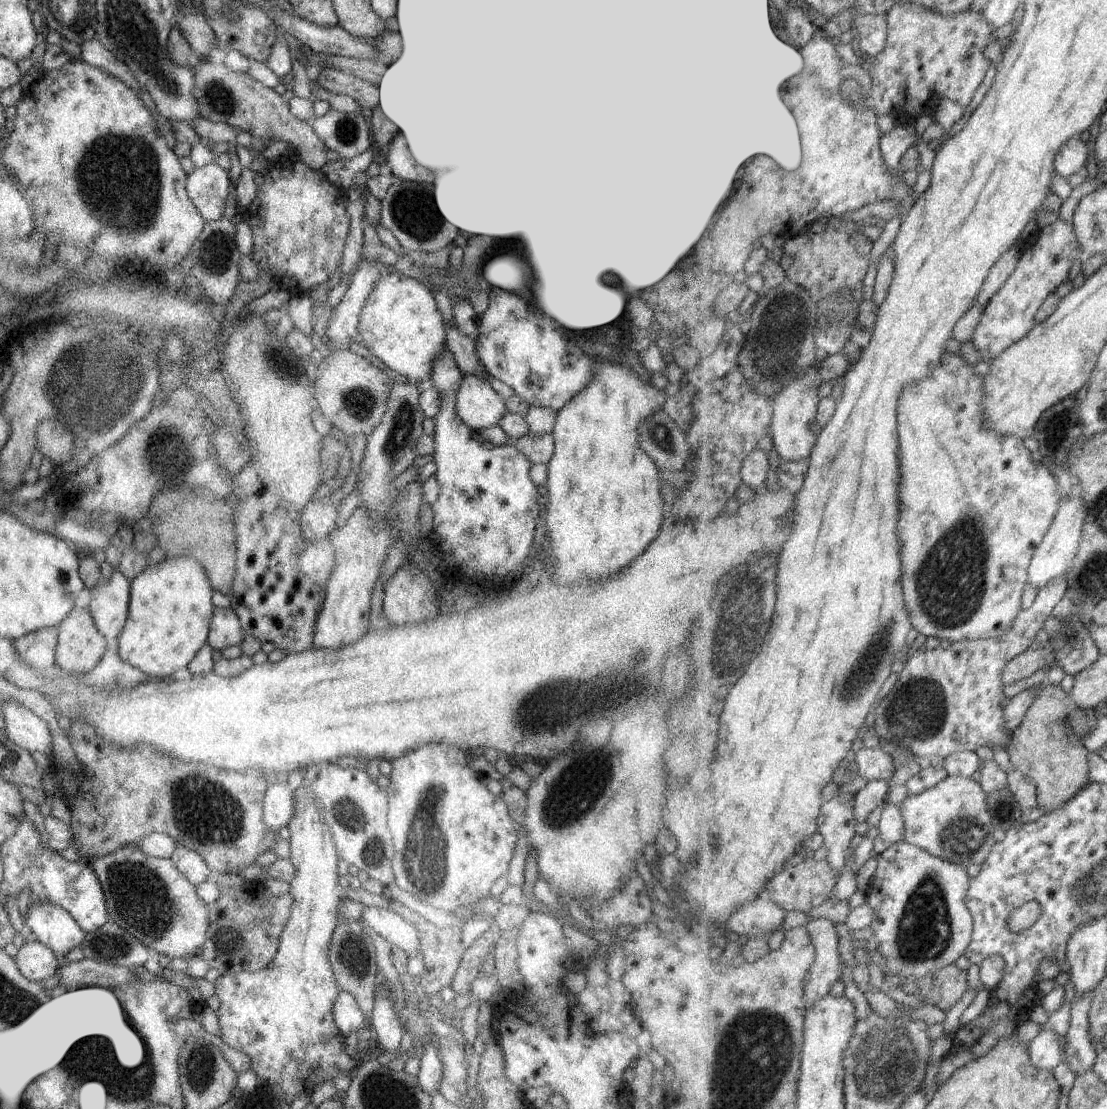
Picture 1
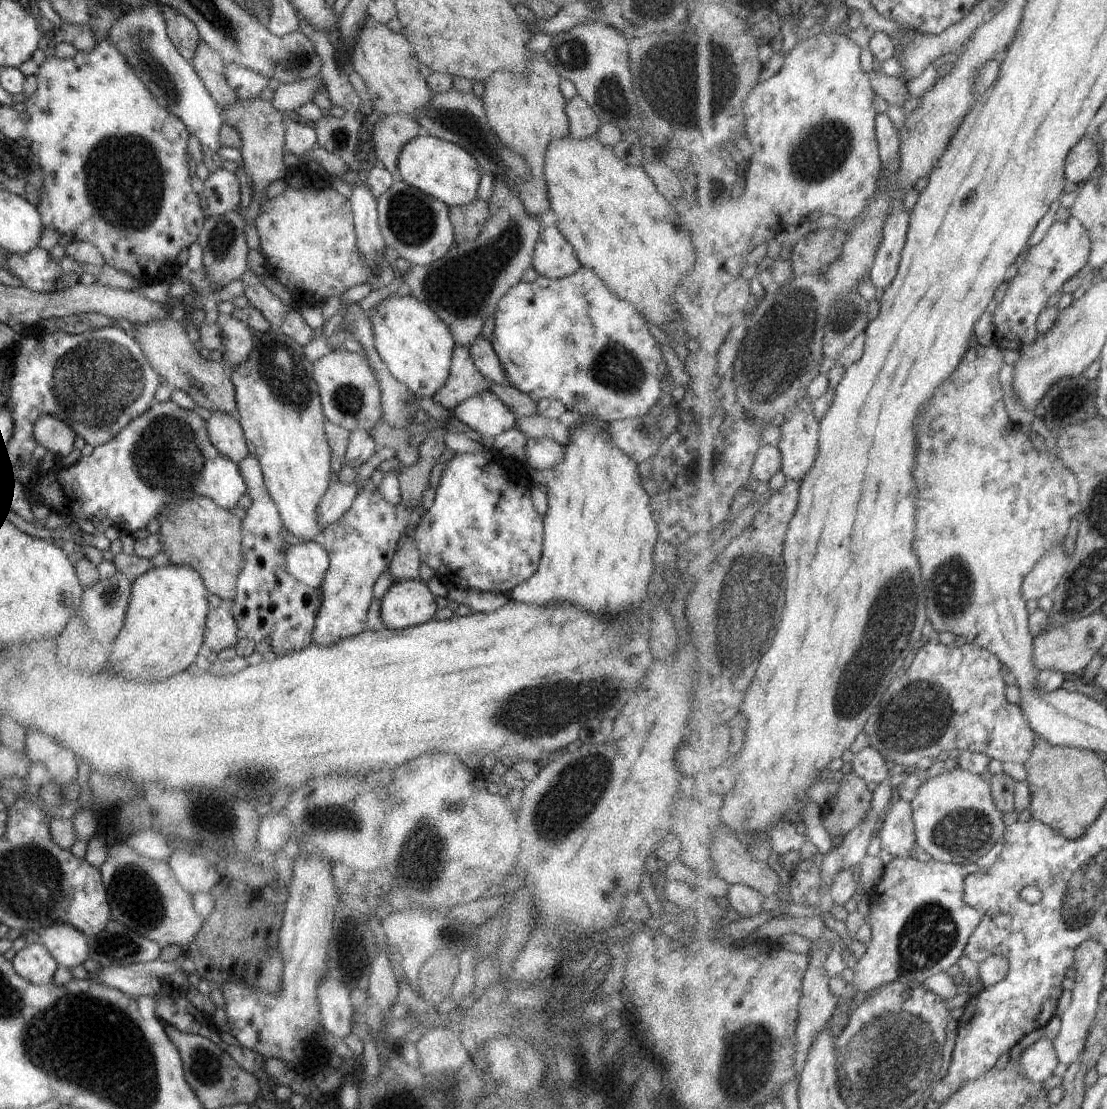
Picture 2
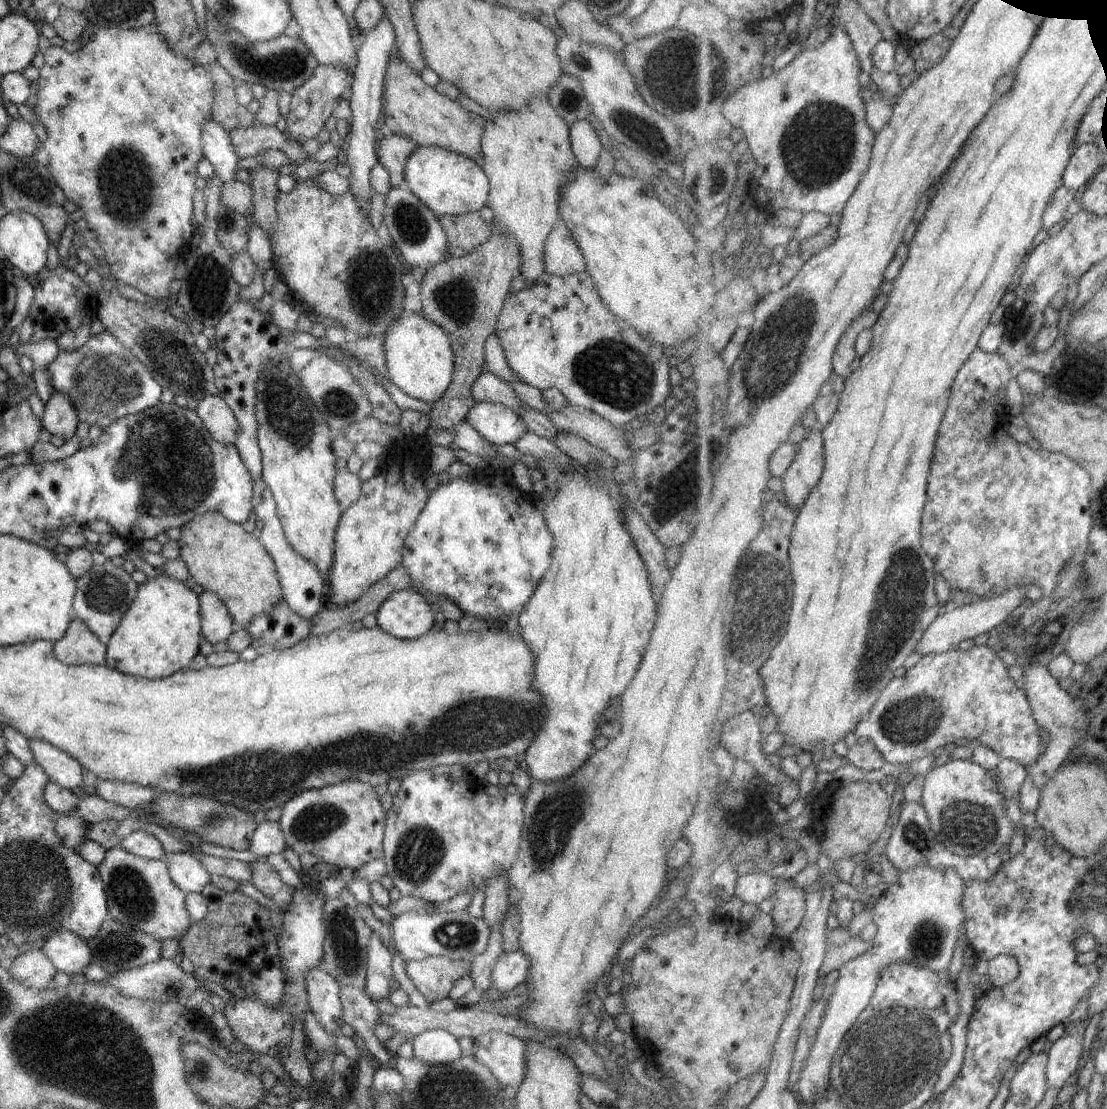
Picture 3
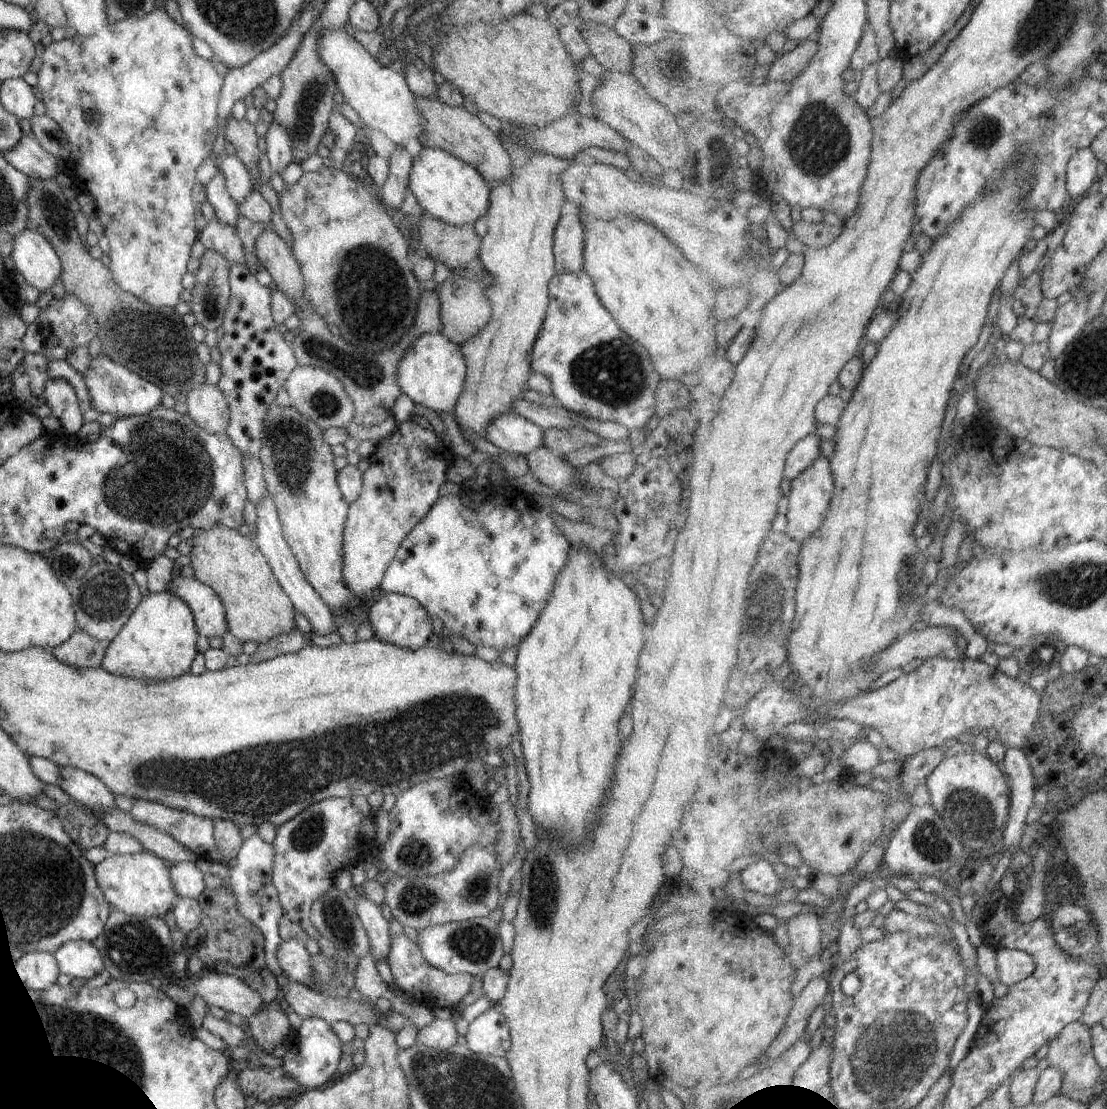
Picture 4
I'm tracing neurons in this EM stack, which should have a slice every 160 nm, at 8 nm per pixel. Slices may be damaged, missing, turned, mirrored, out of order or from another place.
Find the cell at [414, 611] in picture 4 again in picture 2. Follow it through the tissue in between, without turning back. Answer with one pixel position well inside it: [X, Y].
[408, 603]

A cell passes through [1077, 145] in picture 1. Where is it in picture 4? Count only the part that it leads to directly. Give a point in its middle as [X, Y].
[1081, 172]

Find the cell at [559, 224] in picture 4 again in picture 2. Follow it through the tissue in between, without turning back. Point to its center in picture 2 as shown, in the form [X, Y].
[553, 257]

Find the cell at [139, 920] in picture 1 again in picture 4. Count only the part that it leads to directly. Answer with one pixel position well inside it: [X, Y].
[136, 884]

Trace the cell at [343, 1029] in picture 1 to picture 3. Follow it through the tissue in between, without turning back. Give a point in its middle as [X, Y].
[322, 992]

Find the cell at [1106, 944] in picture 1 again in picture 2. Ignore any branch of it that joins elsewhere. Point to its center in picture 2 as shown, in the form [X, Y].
[1091, 958]

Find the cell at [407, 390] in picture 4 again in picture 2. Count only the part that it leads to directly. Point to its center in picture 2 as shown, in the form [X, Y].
[416, 346]

